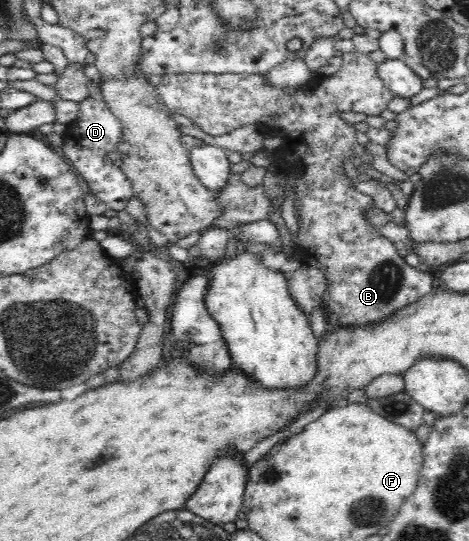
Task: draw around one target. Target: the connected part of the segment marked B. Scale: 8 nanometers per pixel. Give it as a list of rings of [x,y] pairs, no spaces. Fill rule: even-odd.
[[[359,51],[350,52],[344,55],[341,69],[332,76],[318,76],[312,78],[306,85],[302,85],[296,92],[290,93],[290,88],[278,89],[267,84],[264,76],[260,74],[241,74],[241,73],[179,73],[179,74],[166,74],[162,76],[160,84],[156,85],[156,92],[160,96],[160,100],[166,104],[172,113],[183,115],[193,119],[200,129],[210,135],[224,135],[231,132],[233,129],[254,123],[258,129],[263,132],[263,135],[269,141],[268,146],[274,153],[274,163],[282,165],[284,174],[284,193],[289,189],[294,189],[296,199],[294,208],[296,219],[298,222],[298,235],[297,245],[299,247],[299,254],[301,262],[306,263],[314,268],[322,270],[326,274],[326,281],[328,283],[326,292],[322,299],[324,300],[324,307],[332,313],[336,313],[338,323],[344,327],[364,327],[364,325],[377,325],[380,321],[384,322],[388,317],[392,317],[394,313],[398,313],[398,309],[404,309],[404,305],[412,305],[412,301],[418,301],[422,297],[428,296],[433,290],[434,285],[432,272],[422,272],[414,267],[407,265],[404,258],[398,254],[399,244],[394,244],[385,236],[381,235],[378,227],[368,223],[367,217],[363,214],[365,209],[373,206],[372,198],[369,195],[364,195],[356,191],[353,186],[353,181],[356,180],[353,174],[350,162],[354,159],[353,145],[356,144],[354,123],[348,123],[343,117],[339,116],[340,112],[356,112],[363,113],[364,115],[380,115],[380,113],[387,108],[388,102],[395,97],[395,95],[388,89],[387,85],[378,77],[377,74],[378,64],[376,64],[369,55],[360,53]]]

